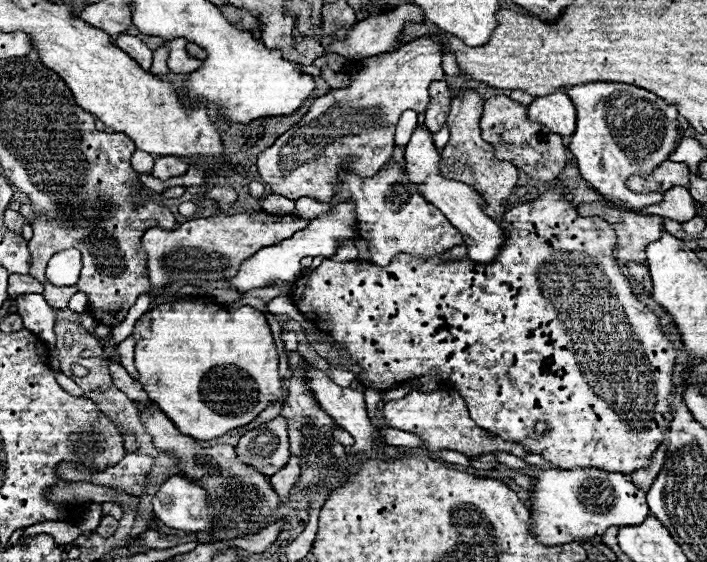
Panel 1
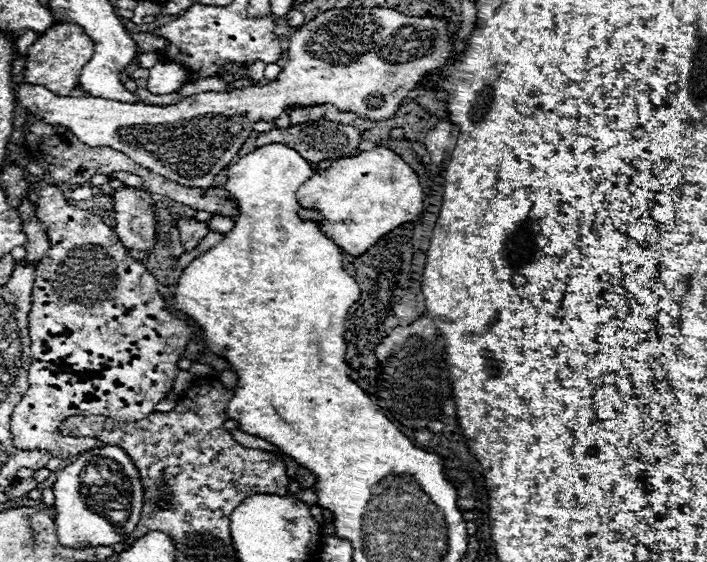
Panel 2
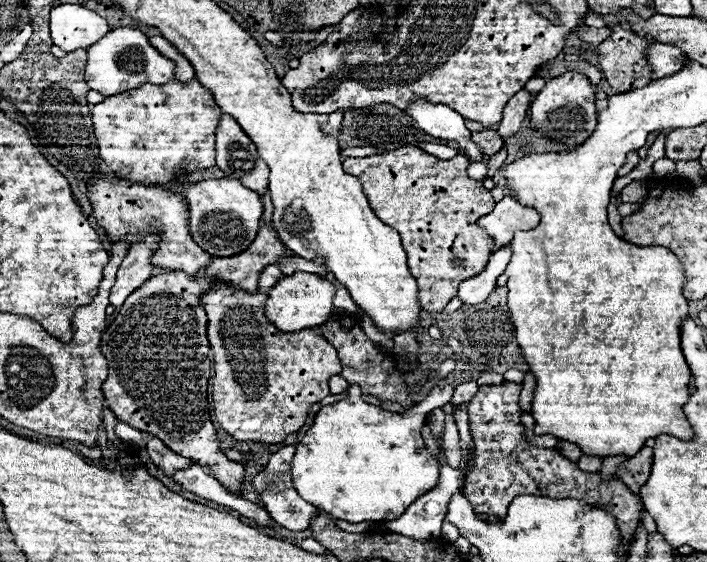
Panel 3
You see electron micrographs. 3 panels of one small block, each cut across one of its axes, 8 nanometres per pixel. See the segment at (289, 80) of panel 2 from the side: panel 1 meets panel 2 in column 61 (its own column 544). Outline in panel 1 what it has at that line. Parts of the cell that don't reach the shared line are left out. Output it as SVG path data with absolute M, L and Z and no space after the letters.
M554 92L542 98L536 98L528 106L530 120L542 122L546 128L552 128L552 132L560 136L572 136L576 128L576 110L570 102L568 94Z

